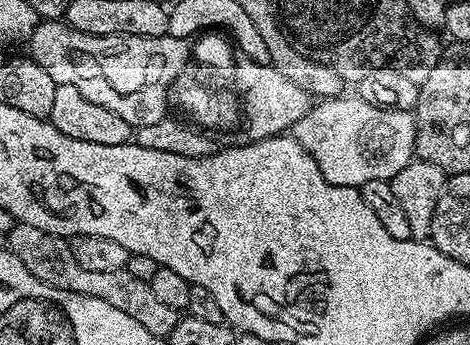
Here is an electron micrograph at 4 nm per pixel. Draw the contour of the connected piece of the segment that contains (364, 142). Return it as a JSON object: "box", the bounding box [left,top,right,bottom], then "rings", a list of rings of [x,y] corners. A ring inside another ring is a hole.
{"box":[290,98,416,189],"rings":[[[359,98],[323,100],[316,102],[321,104],[313,103],[290,132],[332,184],[359,189],[366,182],[390,182],[398,170],[412,163],[416,151],[416,117],[411,111],[379,108]]]}

